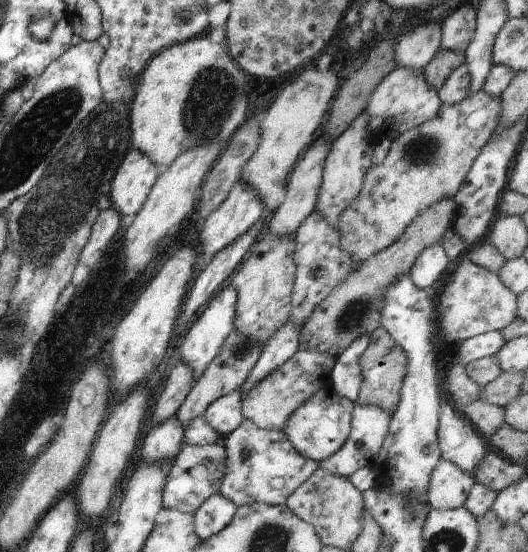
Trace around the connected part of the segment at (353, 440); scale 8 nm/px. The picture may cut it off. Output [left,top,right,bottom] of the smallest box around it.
[318,403,390,478]

